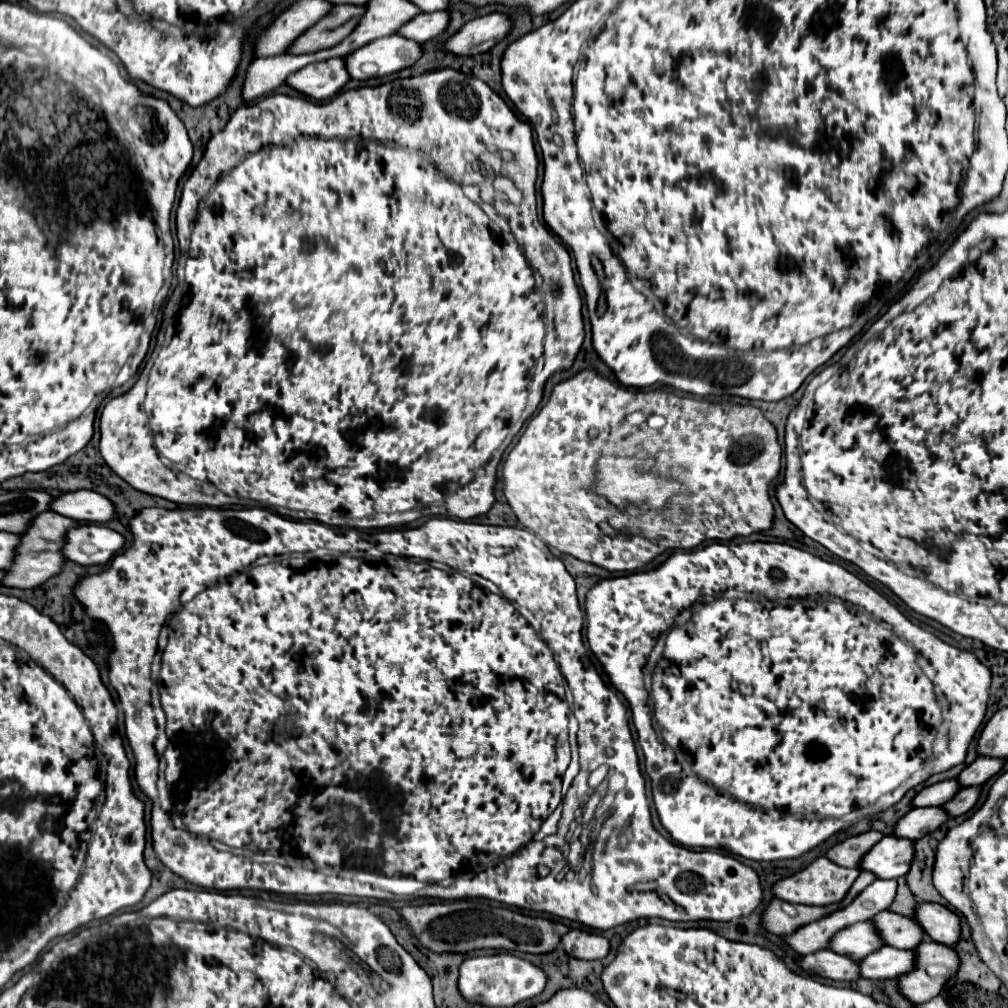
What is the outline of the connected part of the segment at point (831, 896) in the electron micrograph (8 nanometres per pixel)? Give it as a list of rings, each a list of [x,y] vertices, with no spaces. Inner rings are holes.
[[[822,856],[822,858],[814,860],[810,866],[806,866],[804,870],[796,872],[794,876],[776,882],[774,894],[776,894],[780,900],[792,902],[792,904],[810,904],[810,906],[838,904],[838,902],[848,894],[848,890],[852,888],[854,880],[858,878],[858,874],[860,874],[858,868],[854,870],[854,868],[838,866],[838,864],[834,864],[832,860],[828,860],[826,856]]]

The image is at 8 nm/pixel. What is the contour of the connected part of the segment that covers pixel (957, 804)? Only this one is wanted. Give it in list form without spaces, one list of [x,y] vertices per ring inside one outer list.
[[[970,786],[970,788],[962,788],[954,798],[952,802],[946,802],[944,808],[946,812],[950,812],[950,816],[962,816],[966,814],[968,810],[972,810],[980,798],[980,792],[982,792],[982,786]]]

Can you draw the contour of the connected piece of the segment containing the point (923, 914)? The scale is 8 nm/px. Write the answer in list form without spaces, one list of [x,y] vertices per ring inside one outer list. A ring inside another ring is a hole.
[[[920,902],[916,908],[916,918],[934,942],[946,946],[960,942],[960,916],[946,906]]]

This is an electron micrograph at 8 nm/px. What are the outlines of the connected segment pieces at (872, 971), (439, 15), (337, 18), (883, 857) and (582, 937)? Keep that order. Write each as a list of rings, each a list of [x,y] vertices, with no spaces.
[[[884,946],[882,952],[874,952],[860,960],[860,976],[870,980],[890,980],[908,974],[916,968],[916,952]]]
[[[432,12],[432,14],[420,14],[416,20],[410,20],[400,30],[402,36],[408,36],[418,42],[428,42],[436,36],[440,36],[450,24],[450,12]]]
[[[352,4],[334,6],[332,12],[324,20],[320,20],[320,24],[312,26],[308,32],[304,32],[304,36],[300,36],[300,40],[296,40],[290,52],[310,54],[340,44],[348,34],[352,34],[356,24],[360,24],[364,12],[366,12],[364,6]]]
[[[884,836],[864,856],[864,870],[874,872],[878,878],[902,878],[908,874],[914,860],[914,840]]]
[[[570,930],[562,938],[562,948],[582,960],[602,960],[610,952],[610,940],[590,930]]]

